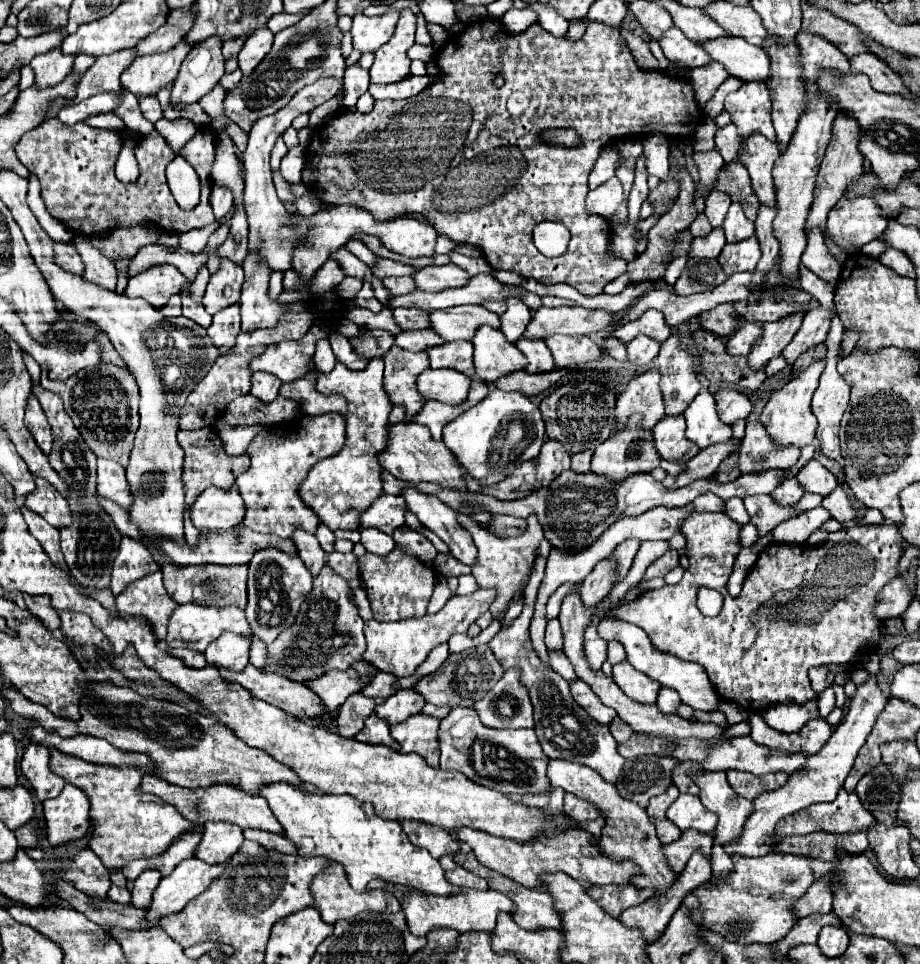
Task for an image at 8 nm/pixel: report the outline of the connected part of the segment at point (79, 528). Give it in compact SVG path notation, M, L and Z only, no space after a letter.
M33 386L33 394L39 398L53 432L53 450L49 454L51 468L63 476L67 482L67 502L71 508L71 526L61 528L61 550L65 554L65 562L69 566L71 576L77 584L85 588L107 588L111 566L119 550L121 532L115 528L111 516L101 508L95 494L95 454L79 436L79 430L71 424L71 418L63 410L63 402L57 394L43 390L41 386Z

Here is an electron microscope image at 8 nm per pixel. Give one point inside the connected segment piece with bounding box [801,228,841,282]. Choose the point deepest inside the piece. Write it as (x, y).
(815, 257)

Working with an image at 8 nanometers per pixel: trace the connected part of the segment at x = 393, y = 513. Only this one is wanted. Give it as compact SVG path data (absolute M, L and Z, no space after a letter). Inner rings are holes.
M383 492L363 514L359 514L359 530L377 528L385 534L393 534L395 528L405 524L405 510L407 504L403 504L403 496Z

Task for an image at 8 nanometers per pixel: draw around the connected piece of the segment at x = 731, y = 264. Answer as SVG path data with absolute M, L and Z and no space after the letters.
M751 236L741 242L727 244L717 260L719 260L719 264L723 264L723 270L727 272L727 276L731 276L733 272L755 270L759 258L761 258L759 240L757 240L757 236Z

